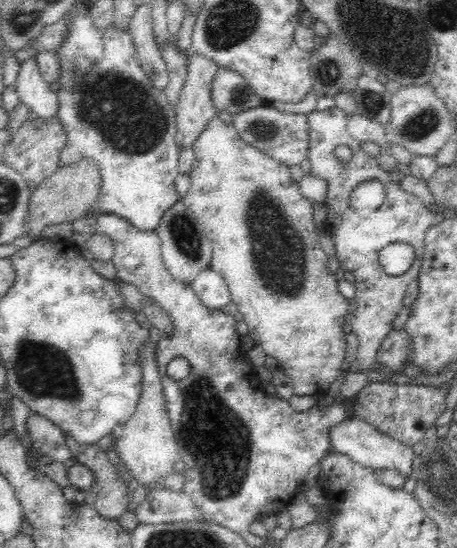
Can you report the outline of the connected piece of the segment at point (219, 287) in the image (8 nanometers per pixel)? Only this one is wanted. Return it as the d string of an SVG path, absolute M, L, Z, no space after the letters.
M210 267L204 269L190 284L197 297L209 309L220 308L230 302L231 292L225 280L220 273L213 271Z

